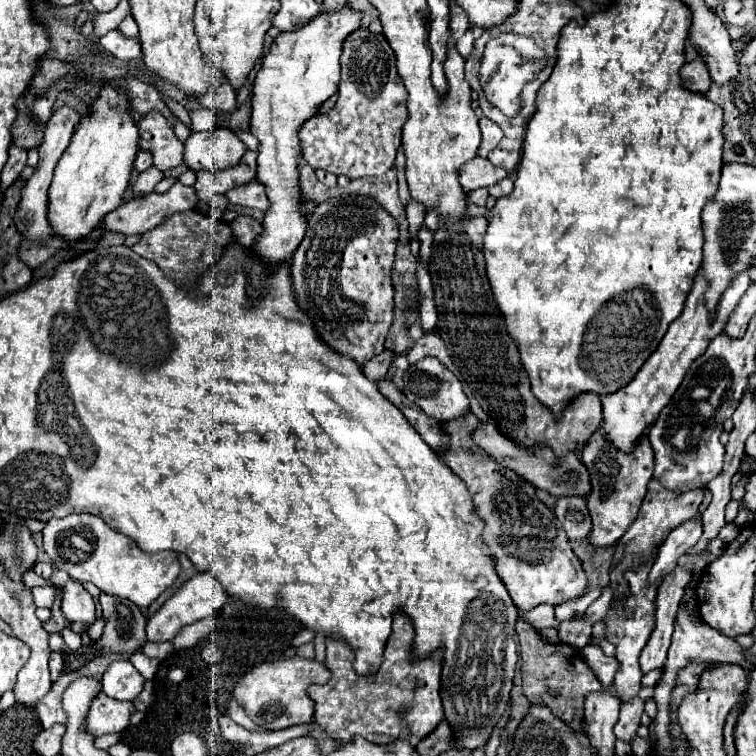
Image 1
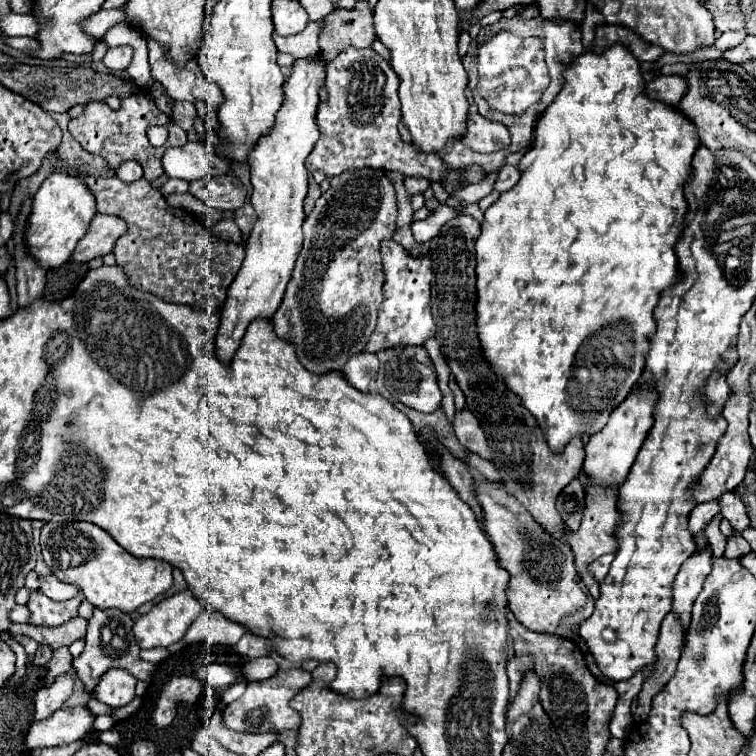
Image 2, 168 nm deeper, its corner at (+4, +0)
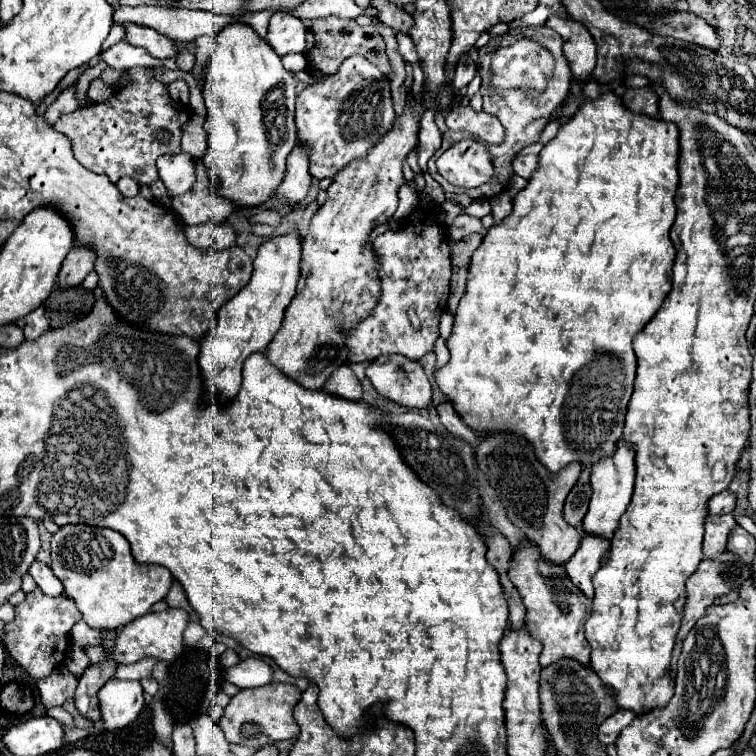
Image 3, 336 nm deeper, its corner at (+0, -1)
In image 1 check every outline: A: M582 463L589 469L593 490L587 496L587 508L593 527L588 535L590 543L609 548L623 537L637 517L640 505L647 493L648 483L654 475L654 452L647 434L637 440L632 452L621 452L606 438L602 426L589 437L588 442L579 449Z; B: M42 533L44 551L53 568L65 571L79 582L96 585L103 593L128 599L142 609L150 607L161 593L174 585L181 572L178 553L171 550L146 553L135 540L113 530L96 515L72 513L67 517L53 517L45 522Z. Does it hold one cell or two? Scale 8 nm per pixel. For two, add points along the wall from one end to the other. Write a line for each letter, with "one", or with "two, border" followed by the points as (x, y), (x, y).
A: one
B: one

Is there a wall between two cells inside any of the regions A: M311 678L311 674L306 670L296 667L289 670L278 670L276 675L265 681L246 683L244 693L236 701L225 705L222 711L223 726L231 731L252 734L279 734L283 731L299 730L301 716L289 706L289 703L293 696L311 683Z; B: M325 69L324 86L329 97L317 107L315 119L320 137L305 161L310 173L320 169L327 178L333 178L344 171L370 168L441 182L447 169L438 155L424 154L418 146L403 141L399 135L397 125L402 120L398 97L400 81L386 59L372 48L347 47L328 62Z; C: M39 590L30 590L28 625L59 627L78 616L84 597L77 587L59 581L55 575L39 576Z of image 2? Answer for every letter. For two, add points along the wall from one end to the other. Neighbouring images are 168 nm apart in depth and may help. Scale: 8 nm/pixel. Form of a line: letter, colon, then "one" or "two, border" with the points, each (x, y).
A: one
B: one
C: two, border (39, 590), (57, 601), (79, 594)

